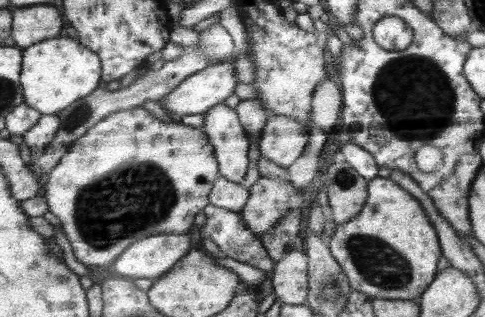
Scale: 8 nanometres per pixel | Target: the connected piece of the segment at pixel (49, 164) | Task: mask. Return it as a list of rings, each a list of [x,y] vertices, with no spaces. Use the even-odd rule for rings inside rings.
[[[179,26],[173,33],[173,42],[183,46],[183,54],[174,61],[166,61],[162,69],[150,69],[142,76],[131,83],[128,87],[119,88],[117,91],[109,91],[108,88],[101,88],[95,91],[90,97],[82,98],[81,101],[75,102],[74,105],[62,110],[58,115],[61,117],[61,130],[59,136],[47,148],[47,152],[43,156],[32,157],[31,169],[36,172],[36,176],[40,177],[41,173],[49,173],[62,163],[62,158],[65,158],[71,150],[71,146],[77,142],[78,138],[83,138],[91,128],[97,126],[102,120],[106,120],[107,116],[121,112],[121,110],[131,110],[131,108],[139,108],[149,100],[161,100],[171,92],[175,91],[175,87],[183,82],[187,77],[207,68],[210,61],[203,56],[203,52],[196,48],[198,40],[198,32],[193,29],[194,26]]]

